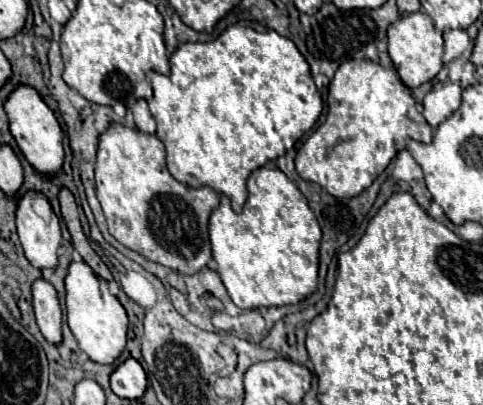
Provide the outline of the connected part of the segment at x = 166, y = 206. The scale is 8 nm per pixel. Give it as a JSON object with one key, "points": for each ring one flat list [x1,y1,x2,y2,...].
{"points":[[112,122,100,134,94,174,96,174,96,196,104,210,108,232,120,244,142,254,152,262,178,270,180,274,196,274,208,264,208,260,212,258,208,240,208,218,210,212,218,206,218,194,210,186,192,188,174,180,166,168,164,144,154,134,146,134,136,128,126,128,120,122]]}

